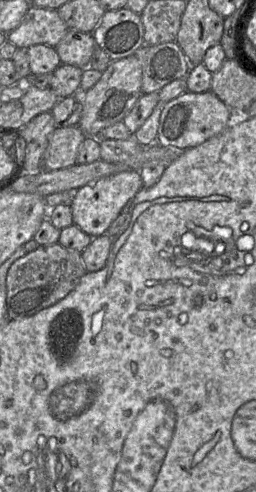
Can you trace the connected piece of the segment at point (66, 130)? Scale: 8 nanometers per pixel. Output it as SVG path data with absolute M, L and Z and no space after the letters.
M79 126L57 127L50 134L42 158L42 170L58 170L76 164L79 147L86 136Z

